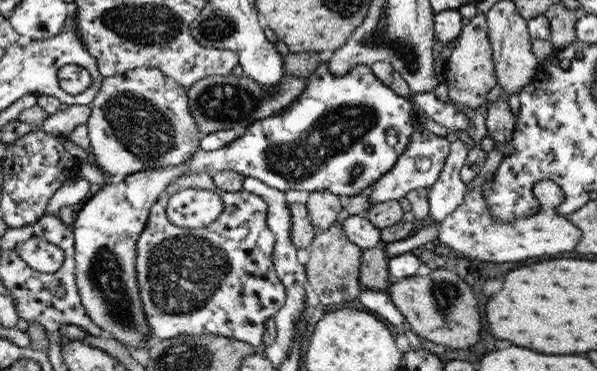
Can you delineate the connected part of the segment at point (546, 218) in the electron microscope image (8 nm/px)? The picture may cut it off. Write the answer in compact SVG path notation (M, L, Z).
M541 180L535 184L534 195L541 203L541 209L535 215L515 219L513 223L501 223L491 217L481 187L469 189L463 203L441 222L438 239L473 259L495 263L517 263L573 251L581 241L581 231L555 211L555 207L563 201L562 189L551 180Z

